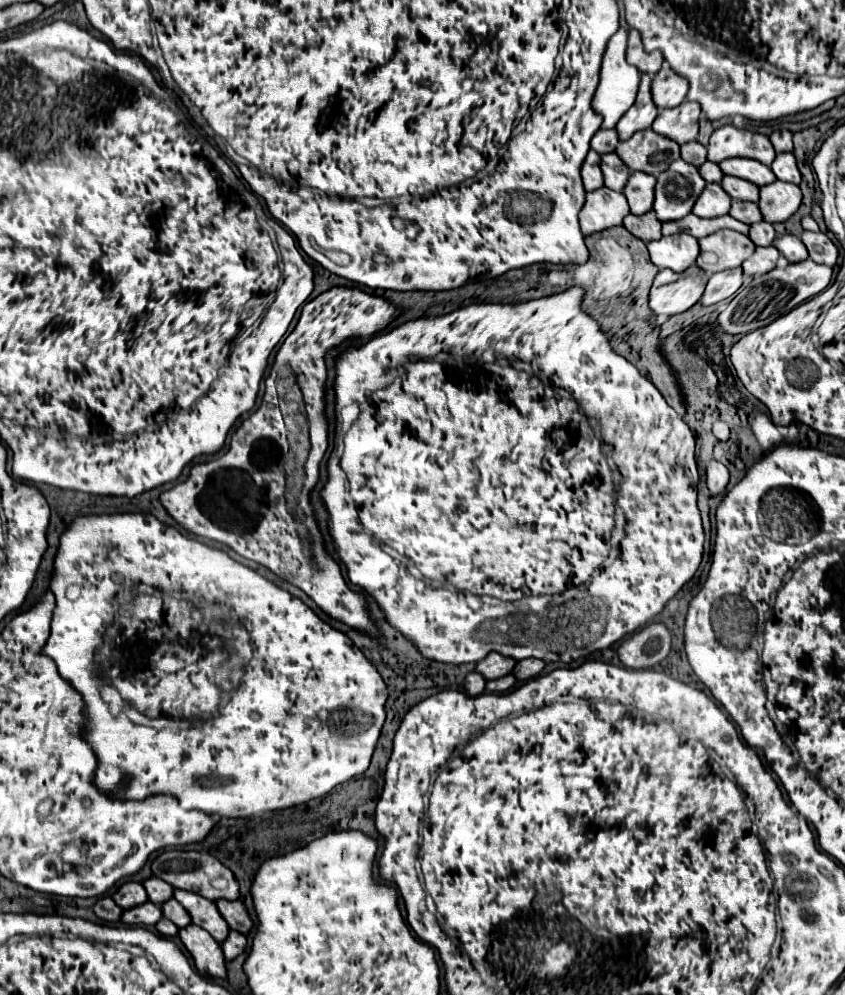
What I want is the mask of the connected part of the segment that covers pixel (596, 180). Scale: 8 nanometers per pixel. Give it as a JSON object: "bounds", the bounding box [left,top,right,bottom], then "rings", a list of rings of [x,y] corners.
{"bounds":[582,150,604,192],"rings":[[[594,150],[588,152],[588,156],[586,156],[584,164],[582,164],[582,180],[584,180],[584,188],[588,192],[604,186],[602,172],[600,172],[600,154],[596,154]]]}

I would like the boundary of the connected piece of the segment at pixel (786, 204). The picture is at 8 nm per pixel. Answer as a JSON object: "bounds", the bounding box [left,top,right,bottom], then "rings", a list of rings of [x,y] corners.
{"bounds":[758,182,802,222],"rings":[[[770,182],[760,188],[758,206],[766,222],[784,222],[788,220],[800,206],[802,192],[796,184],[790,182]]]}

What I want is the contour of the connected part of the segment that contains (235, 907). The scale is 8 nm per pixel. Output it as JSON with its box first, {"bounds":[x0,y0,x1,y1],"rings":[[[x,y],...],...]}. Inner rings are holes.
{"bounds":[216,900,254,934],"rings":[[[218,900],[216,902],[220,914],[224,916],[224,920],[228,922],[228,926],[236,932],[242,932],[242,934],[248,934],[254,926],[246,906],[240,902],[240,900],[234,900],[234,902],[228,902],[228,900]]]}

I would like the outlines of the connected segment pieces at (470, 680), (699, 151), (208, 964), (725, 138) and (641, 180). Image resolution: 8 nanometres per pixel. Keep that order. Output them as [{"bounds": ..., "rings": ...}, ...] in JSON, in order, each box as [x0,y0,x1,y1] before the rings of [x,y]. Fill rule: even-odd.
[{"bounds":[464,672,486,696],"rings":[[[472,672],[472,674],[466,676],[464,686],[466,686],[466,690],[468,690],[470,696],[474,696],[474,694],[482,694],[482,692],[484,692],[484,686],[486,686],[486,680],[484,680],[482,674]]]},{"bounds":[682,142,706,166],"rings":[[[686,142],[682,146],[682,158],[694,166],[700,166],[706,160],[706,148],[700,142]]]},{"bounds":[180,926,226,978],"rings":[[[186,926],[180,930],[180,940],[194,958],[194,966],[208,978],[226,978],[226,958],[220,944],[200,926]]]},{"bounds":[708,126,776,166],"rings":[[[722,126],[710,136],[708,160],[720,162],[720,160],[734,158],[734,156],[754,158],[770,166],[776,156],[776,150],[772,148],[770,138],[764,134],[740,130],[736,126]]]},{"bounds":[624,172,656,214],"rings":[[[632,172],[632,176],[628,178],[628,184],[624,188],[624,196],[628,198],[628,206],[630,206],[632,214],[644,214],[644,212],[652,210],[654,184],[656,184],[656,178],[652,174]]]}]

